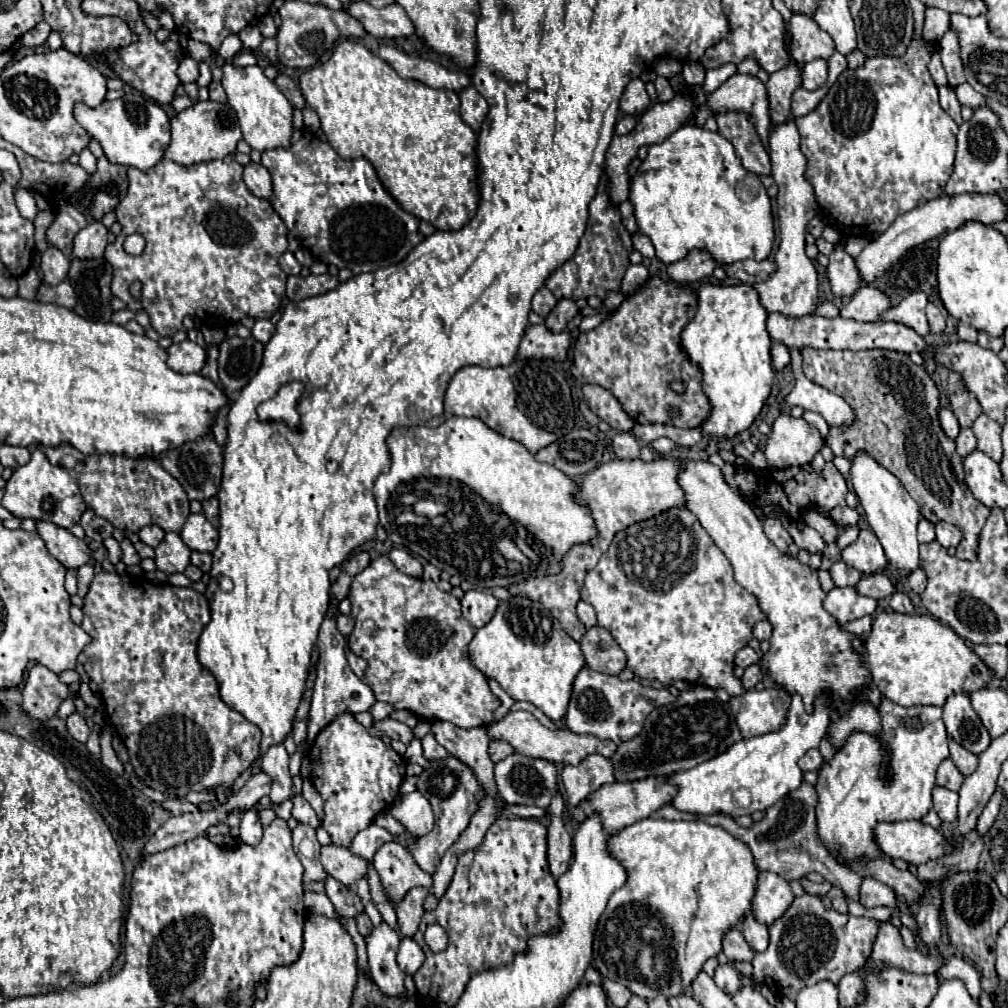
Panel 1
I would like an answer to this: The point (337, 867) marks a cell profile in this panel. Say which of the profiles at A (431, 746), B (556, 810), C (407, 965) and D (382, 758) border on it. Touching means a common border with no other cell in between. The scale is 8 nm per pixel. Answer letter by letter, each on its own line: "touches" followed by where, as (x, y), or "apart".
A: apart
B: apart
C: apart
D: touches (340, 845)

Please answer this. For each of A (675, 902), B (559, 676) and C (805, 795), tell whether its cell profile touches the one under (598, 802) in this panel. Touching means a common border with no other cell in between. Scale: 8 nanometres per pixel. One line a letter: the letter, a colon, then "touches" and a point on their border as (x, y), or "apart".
A: touches (632, 823)
B: apart
C: touches (660, 807)

